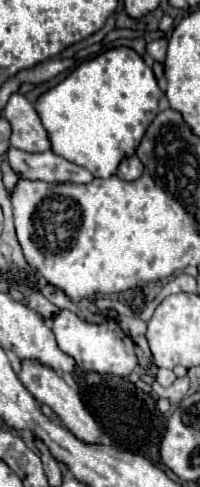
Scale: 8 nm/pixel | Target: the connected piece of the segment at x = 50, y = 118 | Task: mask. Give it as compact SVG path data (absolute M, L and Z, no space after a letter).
M120 46L120 48L110 48L98 54L96 58L82 62L62 82L46 90L34 102L34 108L48 132L50 150L54 154L86 168L96 178L110 178L116 172L122 158L132 156L136 152L146 128L158 114L160 98L162 98L162 90L156 84L152 68L132 48Z

